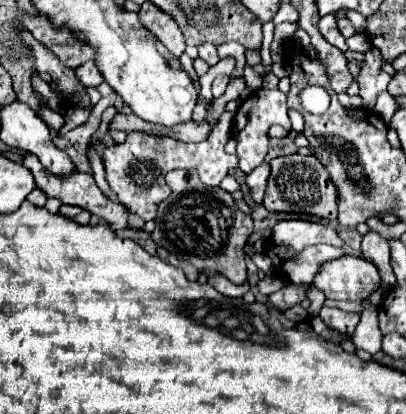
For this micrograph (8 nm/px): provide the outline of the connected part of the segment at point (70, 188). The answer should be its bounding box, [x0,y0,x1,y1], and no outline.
[22,154,126,230]

